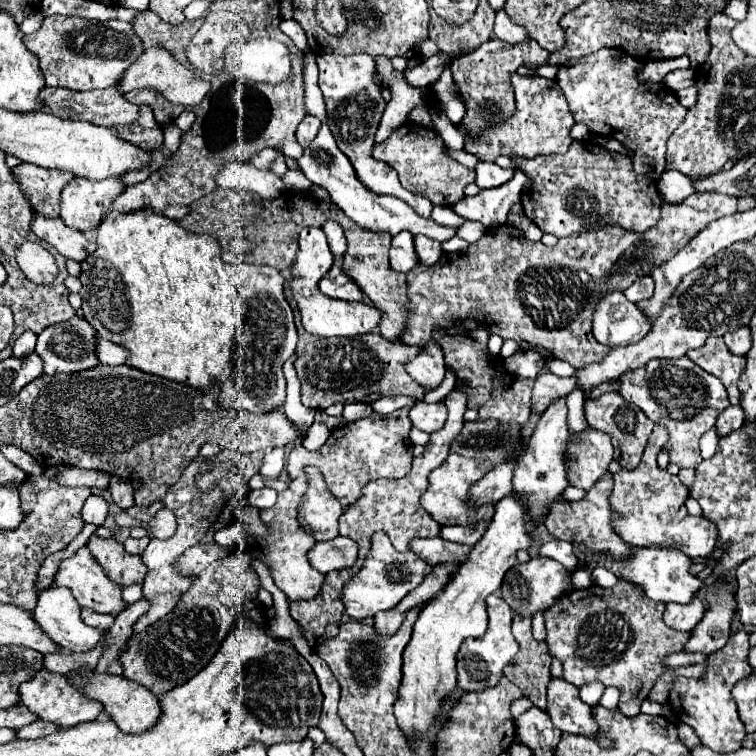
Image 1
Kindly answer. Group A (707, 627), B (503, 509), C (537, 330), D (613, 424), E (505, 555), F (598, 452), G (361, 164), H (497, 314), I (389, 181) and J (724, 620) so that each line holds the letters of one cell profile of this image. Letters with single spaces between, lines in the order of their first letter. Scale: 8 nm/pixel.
A J
B E
C H
D
F
G I

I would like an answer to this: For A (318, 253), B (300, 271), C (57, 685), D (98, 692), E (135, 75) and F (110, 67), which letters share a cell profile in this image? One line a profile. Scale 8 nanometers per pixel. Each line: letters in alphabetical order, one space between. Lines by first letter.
A B
C
D
E
F

